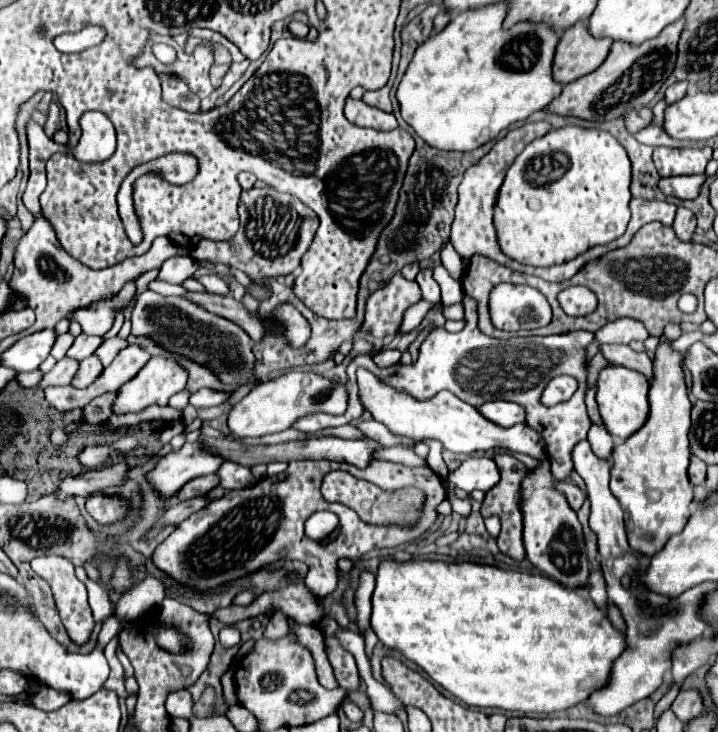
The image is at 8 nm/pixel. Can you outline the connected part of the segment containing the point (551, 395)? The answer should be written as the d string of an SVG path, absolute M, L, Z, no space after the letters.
M557 376L557 378L553 378L553 380L547 384L547 388L543 390L541 402L543 402L545 406L553 406L559 404L559 402L565 402L565 400L569 400L569 398L575 394L577 388L578 383L575 378L571 378L571 376Z

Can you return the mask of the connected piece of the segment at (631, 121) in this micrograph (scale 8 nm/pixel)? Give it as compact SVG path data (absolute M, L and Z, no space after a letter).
M641 106L641 108L633 108L631 112L625 112L625 128L629 132L637 132L645 126L651 124L651 108L647 106Z

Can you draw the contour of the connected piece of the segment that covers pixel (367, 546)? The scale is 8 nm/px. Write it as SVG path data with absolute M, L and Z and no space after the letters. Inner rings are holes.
M301 460L291 466L293 468L289 468L285 474L281 474L275 480L265 476L255 486L225 492L223 498L213 500L207 508L191 514L187 520L183 520L177 526L177 530L163 544L157 546L157 550L153 552L155 566L183 584L195 586L199 590L209 590L215 588L217 584L255 572L261 566L269 562L277 562L281 558L301 560L311 568L311 578L309 578L311 594L325 598L337 588L337 560L339 560L339 570L349 572L353 564L347 558L357 560L373 548L397 548L405 542L422 538L423 534L433 528L439 516L437 506L447 498L441 478L433 474L431 468L427 466L409 468L403 464L377 460L365 470L359 470L347 464L347 470L357 472L357 478L379 484L379 488L383 490L417 486L419 490L427 492L427 502L423 508L421 522L418 522L413 530L401 530L399 526L382 527L363 524L353 510L347 510L341 504L325 502L319 492L319 484L325 478L325 474L337 468L345 470L343 462L339 464L329 460ZM317 510L329 510L339 516L339 534L333 540L333 544L325 544L325 546L315 544L315 540L305 536L305 520Z

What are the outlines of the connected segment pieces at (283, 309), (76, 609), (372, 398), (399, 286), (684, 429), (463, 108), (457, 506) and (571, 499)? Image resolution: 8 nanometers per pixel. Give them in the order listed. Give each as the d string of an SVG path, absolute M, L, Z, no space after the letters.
M283 304L275 310L275 316L285 328L285 336L291 340L293 346L303 346L307 342L311 328L307 320L299 314L299 310L295 310L291 304Z
M41 555L31 560L31 568L35 570L37 576L41 576L53 590L53 598L55 598L55 606L59 610L59 616L61 616L61 622L69 634L69 638L83 646L89 642L91 638L91 632L93 632L93 614L91 614L91 608L87 604L87 588L83 582L77 580L75 574L75 567L67 559L61 556L46 556Z
M359 370L357 380L359 380L363 406L373 414L373 418L377 422L385 424L393 434L409 436L413 440L435 438L449 452L465 454L465 456L469 456L473 452L505 448L505 450L511 450L511 452L527 454L535 460L545 460L547 458L545 440L531 426L527 426L527 424L515 424L511 428L497 426L497 424L489 422L487 418L479 416L477 408L465 404L463 400L459 400L455 394L451 394L447 390L439 392L437 396L433 396L427 402L419 402L419 400L411 400L411 396L407 396L403 392L395 392L393 388L387 388L379 380L375 380L375 376L371 376L371 372L367 372L367 370Z
M397 272L387 284L367 296L361 332L369 332L373 338L401 334L405 310L419 300L419 284L415 280L403 278L403 274Z
M669 342L657 346L655 380L649 388L649 418L641 430L629 436L611 454L611 492L625 512L625 528L629 546L645 556L659 552L667 538L679 532L689 520L689 506L693 502L693 488L687 478L689 466L689 426L691 402L683 380L683 356L675 352Z
M507 2L487 4L457 12L455 18L441 30L433 32L415 52L399 88L403 120L433 148L443 150L475 150L481 144L497 138L501 130L515 122L527 120L537 110L545 110L563 90L563 84L553 80L551 64L559 34L545 22L521 20L511 28L503 28Z
M447 482L447 492L449 492L449 502L451 502L451 506L453 506L453 512L457 512L457 514L461 514L463 518L467 518L469 512L471 512L471 502L469 502L469 500L459 500L459 498L455 498L455 496L453 496L453 484L451 484L451 482Z
M555 482L555 486L553 486L553 488L555 488L555 490L559 490L561 494L565 494L567 502L571 504L571 508L573 508L575 512L581 508L581 504L583 504L583 500L585 500L585 492L583 492L583 490L579 490L575 484Z

